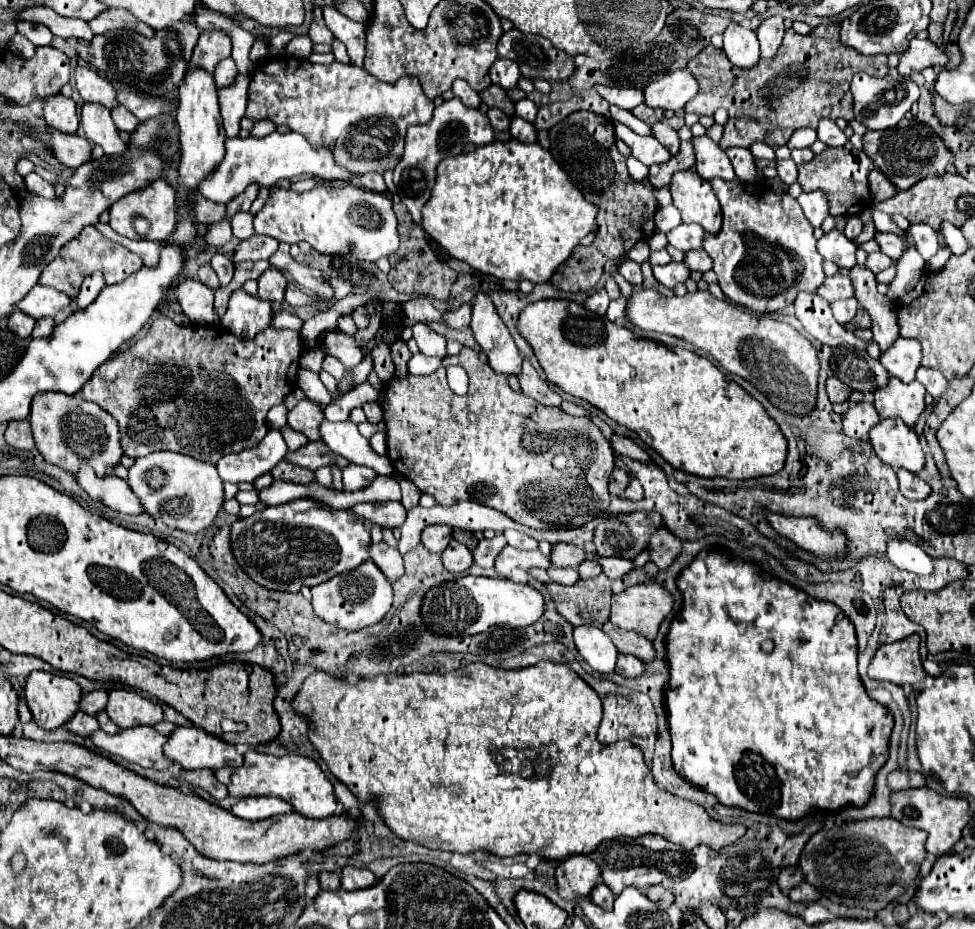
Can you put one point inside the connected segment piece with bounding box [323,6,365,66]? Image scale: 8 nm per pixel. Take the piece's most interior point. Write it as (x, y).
(352, 34)

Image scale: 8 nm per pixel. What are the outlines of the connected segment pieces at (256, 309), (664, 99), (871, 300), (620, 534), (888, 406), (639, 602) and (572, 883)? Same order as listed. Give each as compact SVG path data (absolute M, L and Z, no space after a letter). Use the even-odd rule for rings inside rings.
M235 290L229 300L229 308L221 320L223 328L229 330L233 336L251 340L259 332L267 330L273 318L271 302L265 302L261 298L249 296L243 290Z
M687 68L675 70L645 88L645 104L663 110L683 110L685 104L699 92L699 84Z
M857 264L851 268L849 278L855 284L857 302L871 314L873 340L879 344L879 350L883 352L893 344L893 340L899 338L895 306L893 302L889 302L885 296L877 292L875 274L869 272L869 268Z
M657 512L605 516L595 530L597 554L635 560L635 556L649 546L651 534L661 526L663 520Z
M889 378L889 384L875 392L875 408L881 418L901 418L909 428L917 422L925 410L925 388L921 382L913 380L909 384Z
M647 582L631 586L611 600L611 622L617 628L643 634L647 640L657 636L661 620L673 610L673 596L663 584Z
M571 856L557 866L555 880L561 898L577 900L577 896L589 896L601 880L601 870L589 856Z

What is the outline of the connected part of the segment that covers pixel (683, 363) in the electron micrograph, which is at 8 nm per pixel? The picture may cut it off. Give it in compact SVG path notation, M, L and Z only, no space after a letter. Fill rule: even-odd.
M539 300L529 304L517 320L517 330L531 344L551 384L589 402L617 424L637 432L639 438L673 468L701 478L723 476L731 480L771 476L783 468L787 440L779 426L755 398L707 358L685 348L667 348L659 342L637 338L629 328L613 324L607 316L589 312L575 300Z

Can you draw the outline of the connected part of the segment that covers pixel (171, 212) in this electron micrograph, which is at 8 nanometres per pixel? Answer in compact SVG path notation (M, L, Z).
M157 180L145 190L133 192L123 196L109 208L109 226L125 238L131 240L167 240L175 232L177 224L177 198L175 188L169 186L165 180Z

